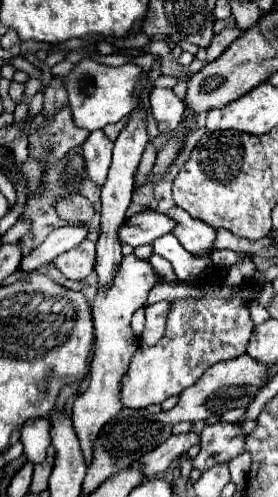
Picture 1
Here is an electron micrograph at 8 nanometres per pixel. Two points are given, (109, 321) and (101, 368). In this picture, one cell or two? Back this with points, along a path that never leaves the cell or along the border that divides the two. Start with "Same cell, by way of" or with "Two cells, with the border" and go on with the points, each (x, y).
Same cell, by way of (109, 345)

